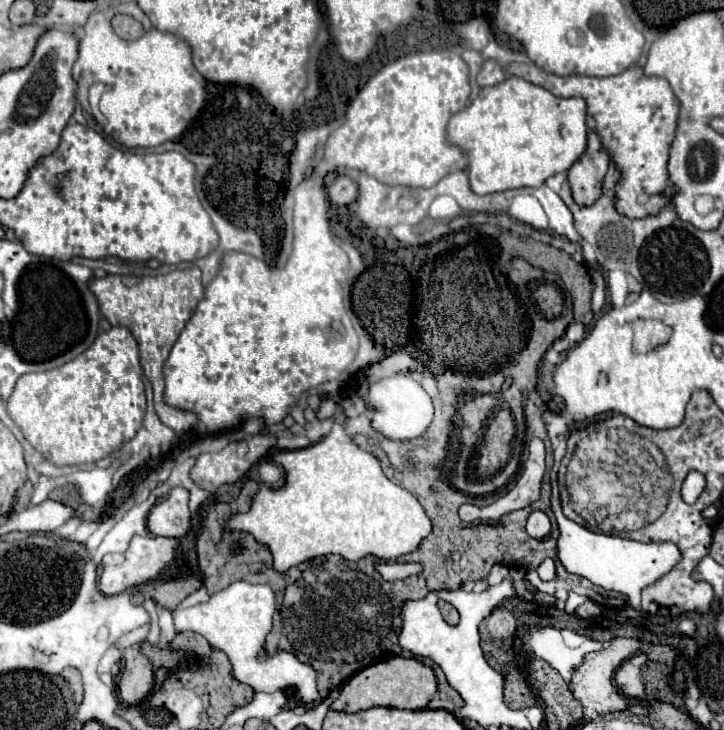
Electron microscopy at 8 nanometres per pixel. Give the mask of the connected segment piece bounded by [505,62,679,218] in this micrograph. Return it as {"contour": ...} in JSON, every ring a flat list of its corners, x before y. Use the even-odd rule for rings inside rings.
{"contour":[[511,62,505,66,507,76,519,76,535,86,543,86,559,98,581,96,587,102,587,126,601,138,613,166,621,172,615,184,615,210,627,218,645,218,659,214,671,202,677,188,667,174,669,148,675,138,679,120,679,100,665,78,645,76,641,66,633,66,617,76,553,76,535,64]]}

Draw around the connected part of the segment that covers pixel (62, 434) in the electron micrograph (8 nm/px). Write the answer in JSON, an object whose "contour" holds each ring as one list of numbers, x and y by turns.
{"contour":[[123,326,97,336,93,346,79,358,47,372,23,374,7,402,11,420,21,428,27,442,55,466,79,466,111,456,123,442,129,442,143,424,143,368,139,364,137,342]]}

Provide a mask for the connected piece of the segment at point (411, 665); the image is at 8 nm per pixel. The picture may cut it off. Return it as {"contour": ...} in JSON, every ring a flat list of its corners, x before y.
{"contour":[[391,656,383,662,377,662,359,674,355,674,341,690,339,698,333,702,333,710,337,712,359,712,373,706,387,708,405,708,405,710,423,710,431,702,437,692,437,678,431,666,413,660]]}

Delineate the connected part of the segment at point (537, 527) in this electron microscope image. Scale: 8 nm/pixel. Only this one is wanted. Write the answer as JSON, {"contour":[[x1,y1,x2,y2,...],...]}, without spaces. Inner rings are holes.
{"contour":[[532,512,526,522,527,533,536,539,544,539,550,536,552,528,547,514]]}

